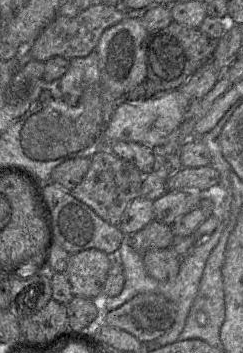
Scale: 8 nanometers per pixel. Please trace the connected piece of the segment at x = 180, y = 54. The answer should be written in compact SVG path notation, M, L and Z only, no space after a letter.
M174 21L163 29L150 32L146 44L146 78L128 91L123 100L128 102L144 101L178 89L202 66L212 62L217 41L206 36L199 28L181 25Z

